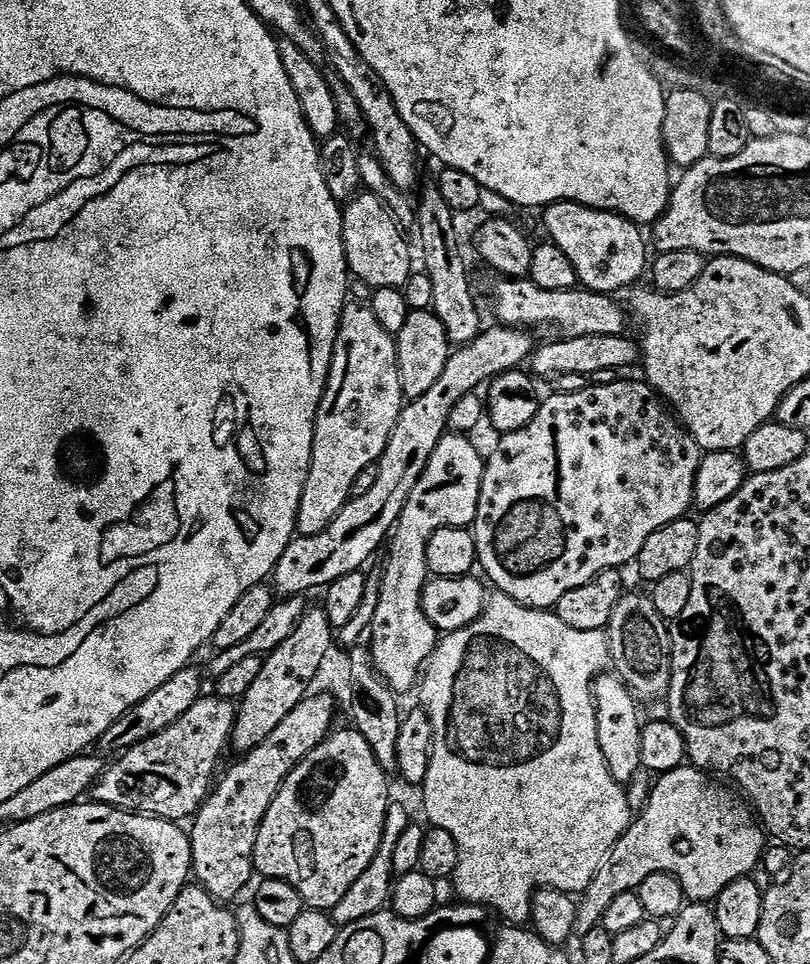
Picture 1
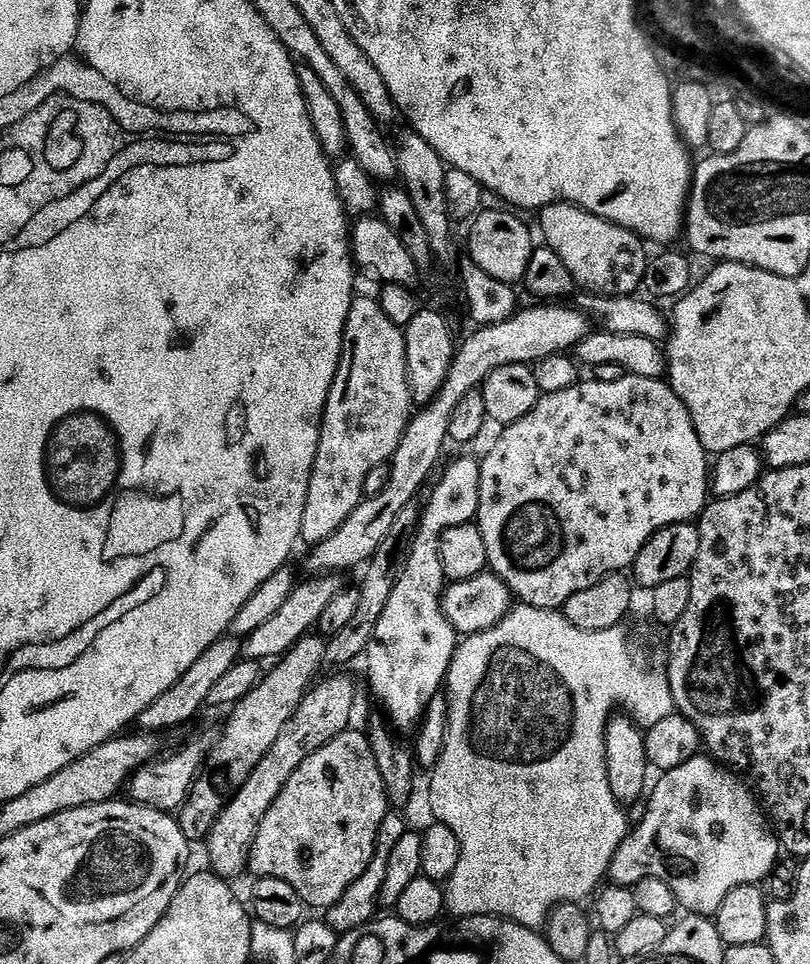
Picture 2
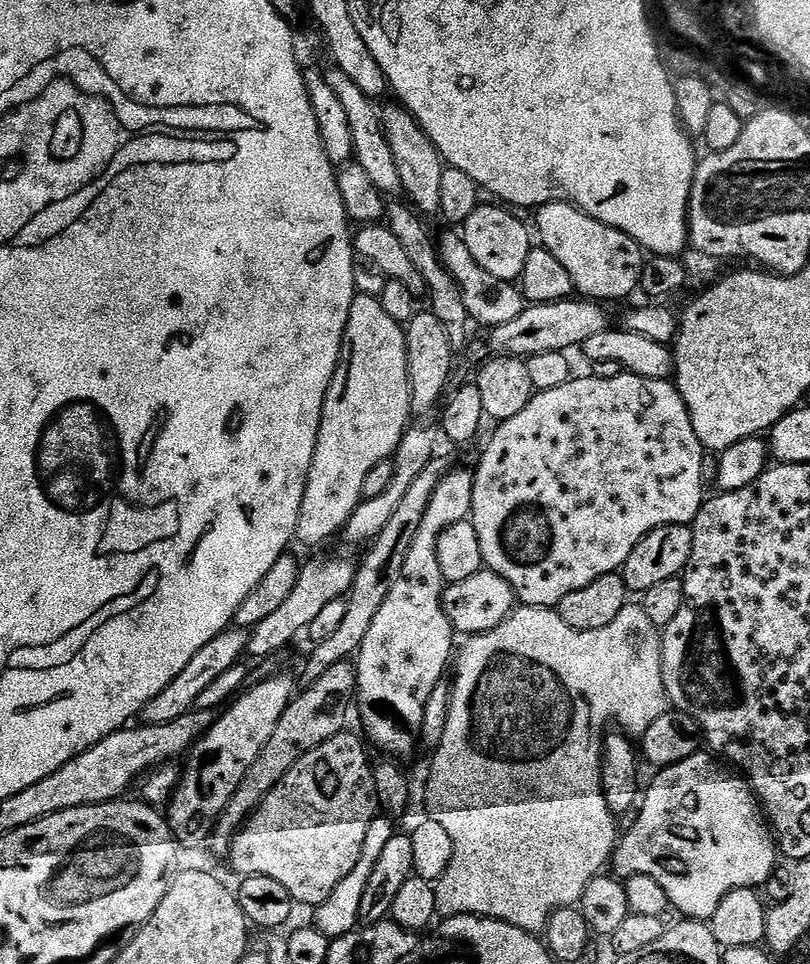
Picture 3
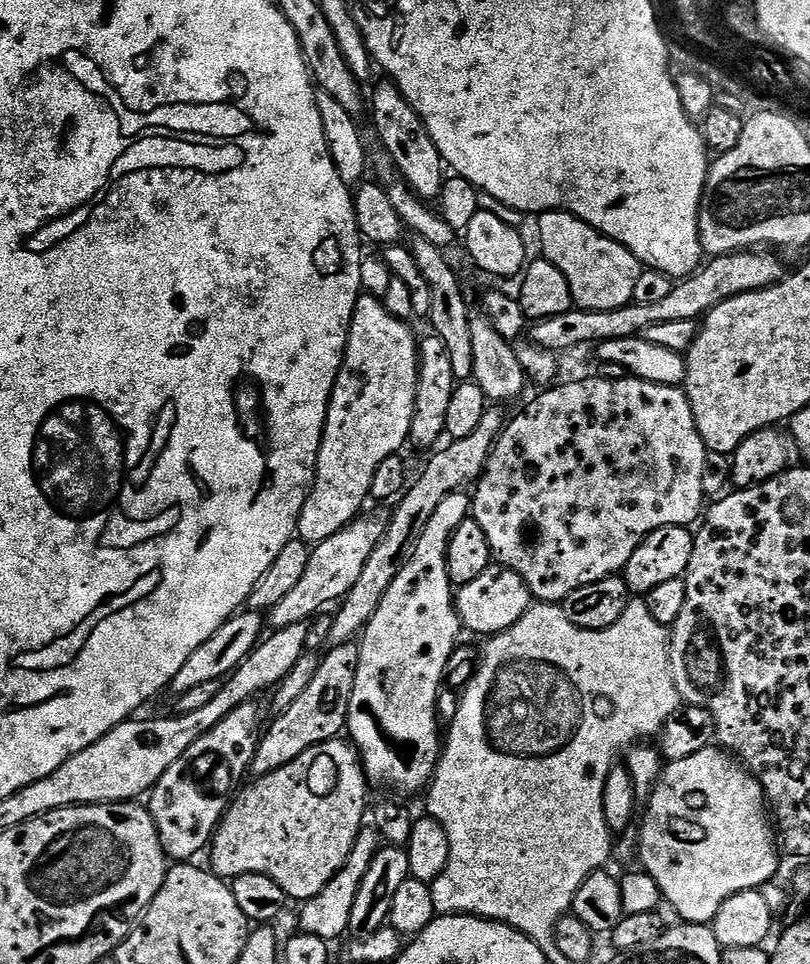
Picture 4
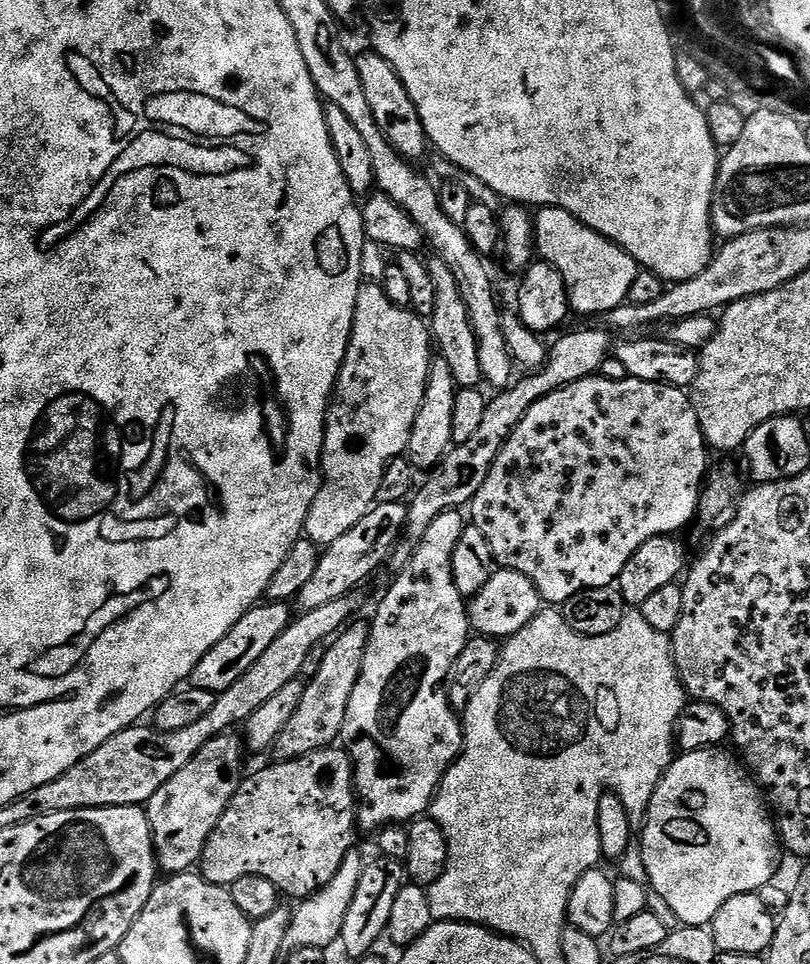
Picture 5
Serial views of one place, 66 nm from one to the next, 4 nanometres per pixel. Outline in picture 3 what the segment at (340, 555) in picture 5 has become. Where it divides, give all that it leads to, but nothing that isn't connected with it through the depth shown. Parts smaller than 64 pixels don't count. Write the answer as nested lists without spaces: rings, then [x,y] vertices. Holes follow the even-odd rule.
[[[320,560],[317,564],[305,563],[300,570],[300,577],[290,593],[290,598],[270,614],[270,618],[262,618],[255,628],[251,629],[248,637],[247,655],[272,658],[275,652],[280,652],[296,635],[307,633],[310,622],[330,602],[347,597],[352,590],[352,583],[356,577],[357,565],[348,560]]]

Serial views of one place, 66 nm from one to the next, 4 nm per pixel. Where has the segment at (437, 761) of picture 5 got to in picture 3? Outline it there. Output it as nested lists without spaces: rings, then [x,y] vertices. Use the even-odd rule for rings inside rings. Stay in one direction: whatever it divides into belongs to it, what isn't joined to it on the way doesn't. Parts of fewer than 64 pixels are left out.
[[[449,471],[441,480],[438,490],[434,490],[434,494],[430,498],[430,506],[426,510],[426,518],[422,518],[422,526],[418,526],[418,534],[414,538],[414,546],[410,546],[410,554],[408,555],[408,563],[406,565],[407,575],[416,576],[420,572],[420,576],[424,580],[407,580],[407,575],[400,575],[392,584],[390,594],[386,594],[386,602],[382,602],[382,610],[378,610],[378,615],[374,617],[374,626],[370,626],[370,631],[367,632],[366,638],[362,642],[358,653],[358,659],[355,661],[354,667],[356,669],[356,695],[355,699],[360,700],[360,720],[364,723],[366,731],[372,735],[372,740],[381,748],[381,753],[387,754],[392,758],[403,758],[402,756],[408,756],[416,748],[416,735],[420,732],[420,727],[423,726],[426,721],[426,715],[424,712],[425,701],[428,701],[434,688],[438,686],[440,680],[445,679],[446,673],[444,673],[444,667],[449,664],[454,656],[454,648],[452,652],[452,636],[454,637],[454,629],[448,615],[444,612],[444,589],[446,587],[444,579],[442,578],[442,570],[438,570],[438,562],[436,561],[436,547],[438,546],[438,537],[446,531],[450,526],[454,526],[458,522],[469,519],[472,510],[472,478],[473,473],[469,472],[452,472]]]

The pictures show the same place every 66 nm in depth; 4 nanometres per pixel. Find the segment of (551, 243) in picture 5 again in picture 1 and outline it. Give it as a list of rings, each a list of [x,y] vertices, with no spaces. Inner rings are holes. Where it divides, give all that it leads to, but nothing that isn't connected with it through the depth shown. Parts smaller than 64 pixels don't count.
[[[559,200],[557,204],[549,204],[543,209],[544,228],[548,231],[547,239],[566,254],[570,266],[574,266],[577,281],[591,292],[617,294],[623,288],[631,289],[640,275],[645,275],[650,264],[648,248],[644,245],[644,236],[641,225],[617,212],[600,212],[596,208],[587,208],[585,204],[577,204],[575,200]]]

